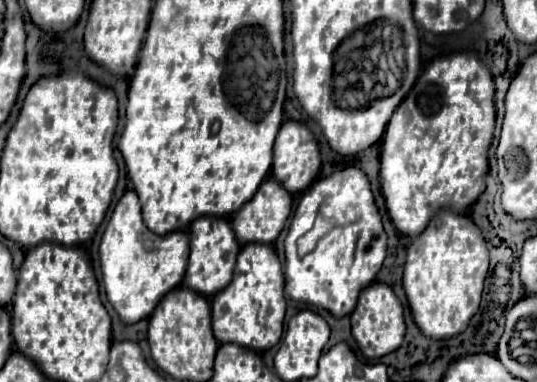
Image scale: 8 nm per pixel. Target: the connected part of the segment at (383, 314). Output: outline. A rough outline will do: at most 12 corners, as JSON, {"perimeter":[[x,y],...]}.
{"perimeter":[[385,283],[361,291],[351,333],[365,359],[403,343],[403,307]]}

